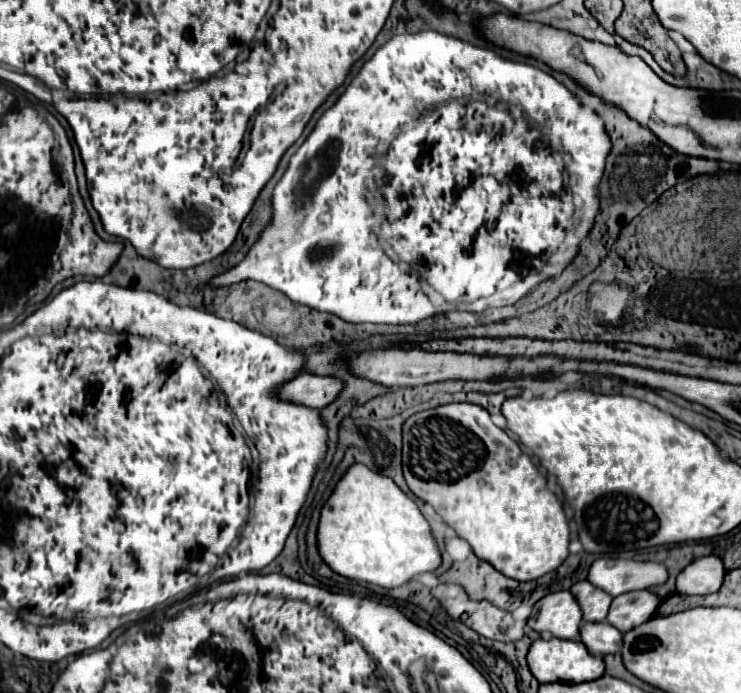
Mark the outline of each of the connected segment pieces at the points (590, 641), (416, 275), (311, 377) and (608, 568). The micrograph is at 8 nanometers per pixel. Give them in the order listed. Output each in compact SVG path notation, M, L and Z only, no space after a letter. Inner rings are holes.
M584 623L580 629L582 643L592 655L610 655L622 651L622 633L610 623Z
M420 31L420 33L402 33L402 35L394 35L394 37L392 37L392 39L390 39L390 41L388 41L388 43L384 43L384 45L382 45L382 47L380 47L380 49L378 49L378 51L376 51L376 53L374 53L374 55L372 55L372 59L370 59L370 61L366 61L366 63L364 63L364 65L362 65L362 69L360 69L360 71L358 71L358 75L356 75L356 77L354 77L354 79L352 79L352 81L350 81L350 85L348 85L348 87L346 87L346 91L344 91L344 93L342 93L342 95L340 95L340 97L338 97L338 101L336 101L336 103L334 103L334 105L332 105L332 107L330 107L330 109L328 109L328 111L324 111L324 115L322 115L322 117L320 117L320 119L318 119L318 121L316 121L316 125L314 125L314 129L312 129L312 133L310 133L310 135L308 135L308 139L306 139L306 141L304 141L304 143L302 143L302 145L300 145L300 147L298 147L298 149L296 149L296 153L294 153L294 155L292 155L292 157L290 157L290 163L288 163L288 169L286 169L286 173L284 173L284 175L282 175L282 179L280 179L280 181L278 181L278 185L276 185L276 187L274 187L274 193L272 193L272 217L270 217L270 223L268 223L268 225L266 225L266 227L264 227L264 229L262 229L262 233L260 233L260 237L258 237L258 241L256 241L256 243L254 243L254 245L252 245L252 247L250 247L250 251L248 251L248 253L246 253L246 257L244 257L244 259L242 259L242 261L240 261L240 263L238 263L238 265L236 265L236 267L232 267L232 269L230 269L230 271L226 271L226 273L222 273L222 275L218 275L218 277L214 277L214 279L212 279L212 285L216 285L216 287L218 287L218 285L232 285L232 283L240 283L240 281L248 281L248 279L252 279L252 281L260 281L260 283L264 283L264 285L268 285L268 287L272 287L272 289L276 289L276 291L280 291L280 293L284 293L284 295L288 295L288 297L290 297L290 299L292 299L292 301L294 301L294 303L298 303L298 305L306 305L306 307L310 307L310 309L314 309L314 311L320 311L320 313L330 313L330 315L336 315L336 317L340 317L340 319L342 319L342 321L346 321L346 323L378 323L378 325L414 325L414 323L420 323L420 321L424 321L424 319L430 319L430 317L436 317L436 315L444 315L444 313L448 313L448 311L456 311L456 309L462 309L462 307L464 307L464 309L474 309L474 311L476 311L476 309L494 309L494 307L506 307L506 305L514 305L514 303L518 303L518 301L520 301L520 299L522 299L522 297L526 297L526 295L528 295L528 293L530 293L530 291L532 291L532 289L534 289L534 287L536 287L536 286L537 286L537 285L540 285L540 283L542 283L542 281L546 281L546 279L550 279L550 278L555 278L555 277L558 277L558 276L559 276L559 275L560 275L560 274L561 274L561 273L562 273L562 271L564 271L564 269L566 269L566 267L568 267L568 265L570 265L570 261L574 261L574 257L576 257L576 255L578 255L578 245L582 245L582 241L584 241L584 239L586 239L586 237L588 237L588 235L590 235L590 229L592 229L592 227L594 227L594 215L598 215L598 212L599 212L599 209L600 209L600 200L599 200L599 198L598 198L598 185L600 185L600 179L602 179L602 173L604 173L604 167L606 167L606 157L608 157L608 155L610 155L610 149L612 149L612 141L610 141L610 137L608 137L608 133L606 133L606 127L604 127L604 121L602 121L602 117L598 117L598 113L592 113L592 109L586 109L586 107L584 107L584 105L582 105L582 103L580 103L580 101L578 101L578 97L574 97L574 93L572 93L572 91L570 91L570 89L568 89L568 87L566 87L566 85L564 85L564 83L560 83L560 81L558 81L558 79L554 79L554 77L552 77L552 75L550 75L550 73L544 73L544 71L540 71L540 69L538 69L538 67L534 67L534 65L528 65L528 63L514 63L514 61L510 61L510 59L504 59L504 57L502 57L502 55L498 55L498 53L496 53L496 51L492 51L492 49L484 49L484 47L478 47L478 45L472 45L472 43L468 43L468 41L462 41L462 39L458 39L458 37L450 37L450 35L444 35L444 33L438 33L438 31ZM476 93L484 93L484 95L494 95L494 97L496 97L496 103L488 103L488 101L484 101L484 99L482 99L482 97L478 97L478 95L476 95ZM366 193L372 193L372 197L374 197L374 201L376 201L376 203L378 203L378 205L382 205L382 207L384 207L384 213L382 213L382 217L380 217L380 225L378 225L378 227L380 227L380 237L382 237L382 239L384 239L384 241L386 241L386 243L388 243L388 247L390 247L390 249L392 249L392 251L394 251L394 259L396 259L396 263L394 263L394 261L392 261L392 259L388 259L388 257L386 257L386 255L384 255L384 251L382 251L382 249L374 249L374 247L376 247L376 245L374 245L374 243L376 243L376 237L374 237L374 235L372 235L372 227L374 227L374 213L372 213L372 215L370 215L370 211L368 211L368 207L370 207L370 205L368 205L368 199L366 199ZM426 285L428 285L428 287L430 287L430 289L432 289L432 291L436 291L436 293L438 293L438 295L440 295L440 297L442 297L442 299L444 299L444 303L446 303L446 305L442 305L442 307L440 307L440 305L438 305L438 303L436 303L436 301L434 301L434 299L430 299L430 297L428 297L428 295L426 295L426 293L424 293L424 289L422 289L422 287L426 287Z
M302 373L282 387L280 397L308 407L324 409L326 405L334 403L340 397L342 389L344 389L344 381L338 377Z
M596 559L588 571L588 581L608 595L618 597L622 593L650 589L668 581L668 569L656 561L634 559Z

